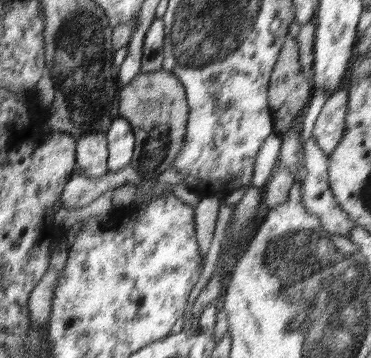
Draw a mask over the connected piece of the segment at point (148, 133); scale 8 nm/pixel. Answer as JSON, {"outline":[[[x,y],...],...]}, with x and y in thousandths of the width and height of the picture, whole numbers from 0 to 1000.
{"outline":[[[453,198],[377,201],[361,226],[323,243],[318,318],[342,332],[364,377],[353,464],[388,506],[431,492],[458,472],[496,397],[509,299],[499,243]]]}

